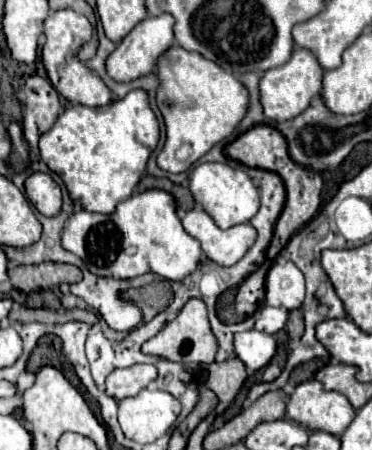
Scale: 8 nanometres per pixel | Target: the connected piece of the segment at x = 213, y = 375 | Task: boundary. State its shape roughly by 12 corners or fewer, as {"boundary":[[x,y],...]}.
{"boundary":[[237,357],[207,367],[205,385],[219,397],[215,413],[231,405],[245,379]]}

